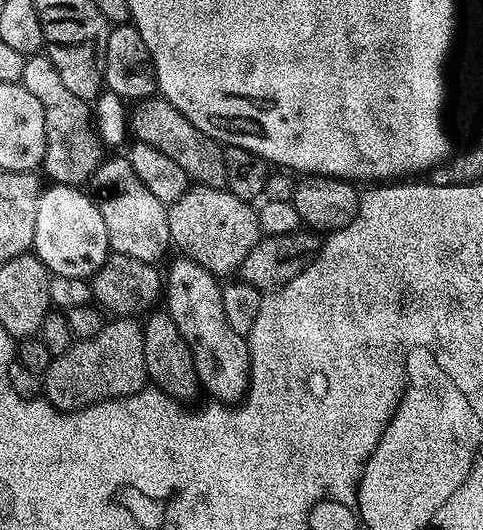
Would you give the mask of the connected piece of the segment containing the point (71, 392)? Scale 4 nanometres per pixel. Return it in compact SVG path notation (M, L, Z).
M115 317L102 324L96 335L80 338L65 352L54 356L43 375L46 400L61 412L73 412L100 401L129 397L146 388L146 357L143 355L144 326L132 317Z

